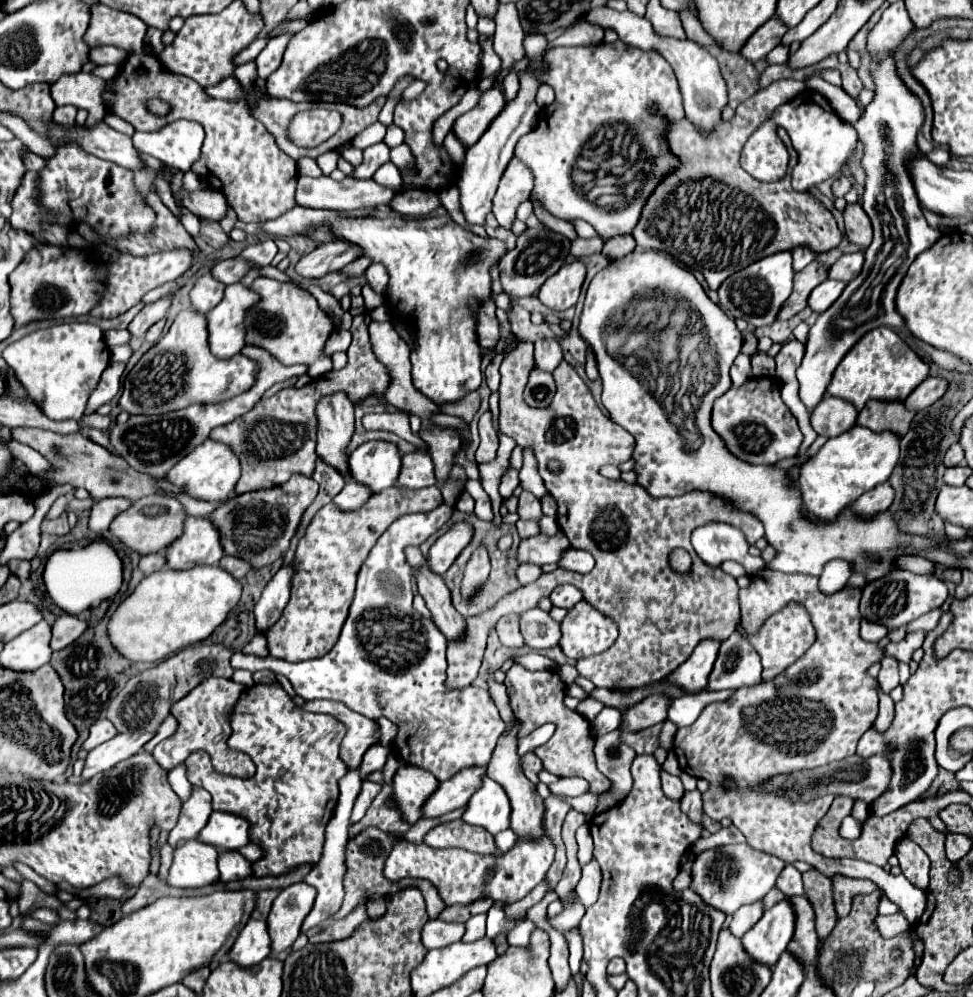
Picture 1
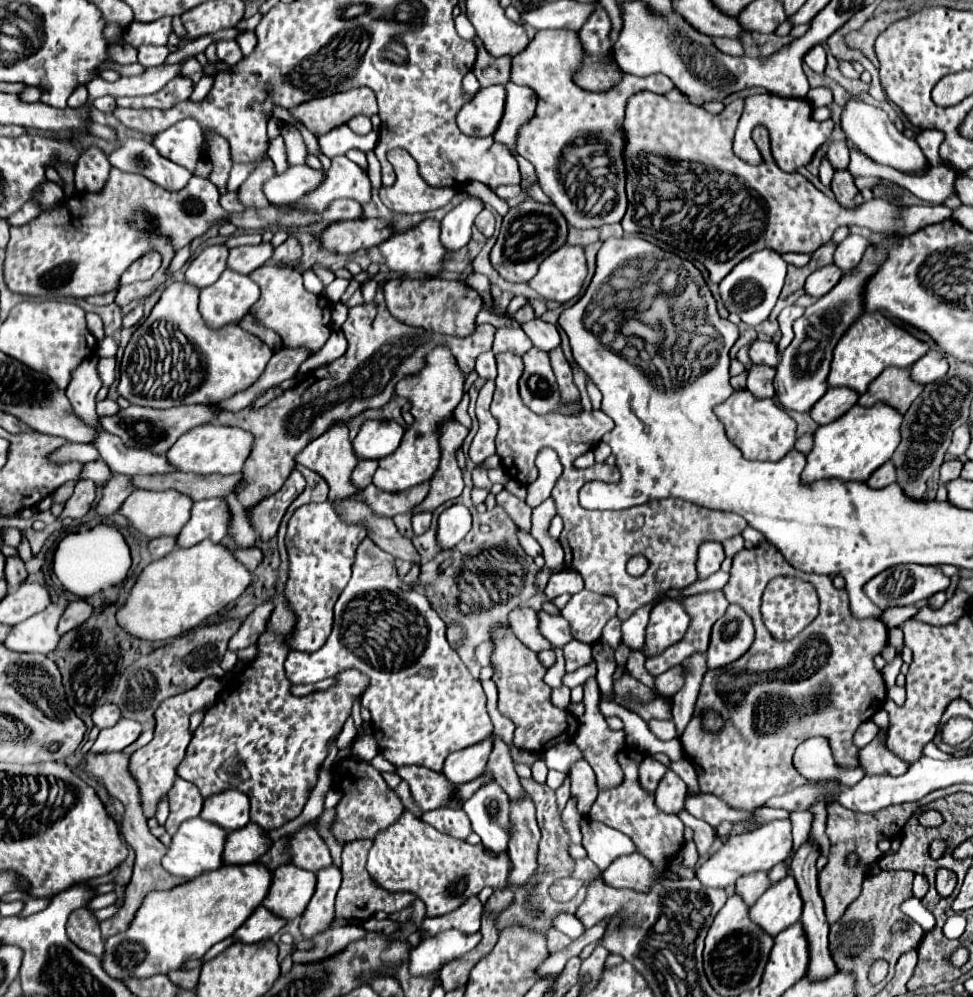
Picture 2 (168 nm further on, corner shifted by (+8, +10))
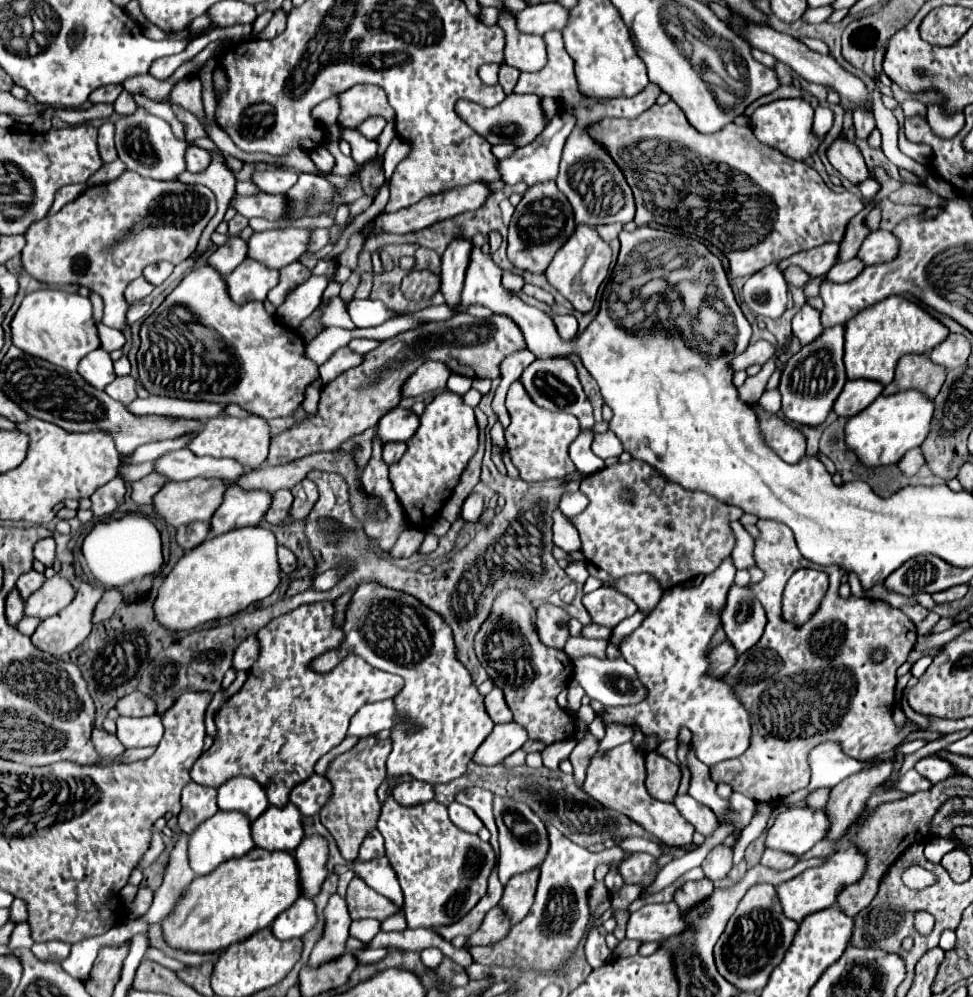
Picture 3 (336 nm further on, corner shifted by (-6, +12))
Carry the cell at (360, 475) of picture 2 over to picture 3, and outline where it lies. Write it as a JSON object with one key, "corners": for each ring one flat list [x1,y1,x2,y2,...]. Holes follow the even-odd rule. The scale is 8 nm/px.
{"corners":[[388,443,384,445,384,461,390,465,390,463,396,463,406,451,406,443]]}

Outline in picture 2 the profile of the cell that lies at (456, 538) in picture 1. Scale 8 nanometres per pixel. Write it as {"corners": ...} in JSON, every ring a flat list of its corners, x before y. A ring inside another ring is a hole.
{"corners":[[452,505,438,517,436,541,440,549,452,549,472,527,472,515,464,505]]}

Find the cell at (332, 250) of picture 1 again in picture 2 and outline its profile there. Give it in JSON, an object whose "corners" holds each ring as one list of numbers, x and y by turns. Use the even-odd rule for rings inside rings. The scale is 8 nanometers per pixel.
{"corners":[[384,219,338,221,328,225,320,235,320,245,330,253,352,255,360,249,374,247,392,235,392,225]]}

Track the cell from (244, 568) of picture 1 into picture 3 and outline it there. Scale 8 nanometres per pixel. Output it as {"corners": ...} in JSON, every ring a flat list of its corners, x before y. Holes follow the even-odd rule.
{"corners":[[288,547,278,549,278,561,280,561,282,573,292,573,296,569,296,557]]}

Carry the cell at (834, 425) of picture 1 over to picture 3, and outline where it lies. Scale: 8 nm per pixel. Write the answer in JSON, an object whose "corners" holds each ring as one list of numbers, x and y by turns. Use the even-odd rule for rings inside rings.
{"corners":[[870,379,848,381,848,385,844,385,840,397,836,399,834,411,842,417,854,417,862,409,866,409,882,393,882,389,884,389,882,383,870,381]]}

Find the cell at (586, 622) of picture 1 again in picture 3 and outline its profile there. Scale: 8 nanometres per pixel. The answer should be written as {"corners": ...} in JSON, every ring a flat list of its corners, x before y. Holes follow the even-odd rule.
{"corners":[[600,587,594,593,584,595,582,603,588,609,592,621,596,625,604,625,604,627,616,627,622,619,626,619,638,611,638,607,632,599,628,599,626,595,622,595,618,591,612,591,608,587]]}

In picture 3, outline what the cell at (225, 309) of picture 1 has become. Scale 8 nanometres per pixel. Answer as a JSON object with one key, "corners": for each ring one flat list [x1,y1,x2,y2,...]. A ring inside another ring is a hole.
{"corners":[[246,257,240,267,236,267,228,277,228,293,232,301,246,303,246,301,264,301,266,293,274,289,280,281,276,269,266,267,264,263]]}

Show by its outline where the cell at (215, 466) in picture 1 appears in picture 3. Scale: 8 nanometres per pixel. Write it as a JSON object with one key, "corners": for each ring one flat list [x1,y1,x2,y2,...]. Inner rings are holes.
{"corners":[[218,415,214,419,208,419,204,429,188,443,188,449,196,453,198,457,210,455,210,457,230,457,240,461,248,469,258,469,264,465,268,457,268,447,270,447,270,427,266,419,258,415,248,415,244,419,238,417,228,417,228,415]]}

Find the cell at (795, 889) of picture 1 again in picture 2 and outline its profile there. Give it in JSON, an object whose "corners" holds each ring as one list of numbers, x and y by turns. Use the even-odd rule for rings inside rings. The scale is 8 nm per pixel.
{"corners":[[794,811,790,813,789,819,792,824,793,847,792,855,784,861,784,865,790,869,794,853,807,840,811,828,812,814,809,811]]}

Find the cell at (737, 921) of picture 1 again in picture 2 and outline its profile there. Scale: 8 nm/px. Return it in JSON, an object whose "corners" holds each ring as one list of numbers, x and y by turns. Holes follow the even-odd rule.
{"corners":[[746,875,744,879,738,879,736,883,736,895,742,897,742,901,752,907,756,899,770,887,768,875]]}

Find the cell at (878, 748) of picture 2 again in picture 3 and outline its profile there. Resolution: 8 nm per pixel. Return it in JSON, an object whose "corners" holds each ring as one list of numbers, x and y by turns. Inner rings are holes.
{"corners":[[932,755,920,759,914,769,920,775,924,775,926,779,930,779,932,783,940,783,940,781,944,781,956,773,954,765,948,765,948,761,940,759,940,757,932,757]]}

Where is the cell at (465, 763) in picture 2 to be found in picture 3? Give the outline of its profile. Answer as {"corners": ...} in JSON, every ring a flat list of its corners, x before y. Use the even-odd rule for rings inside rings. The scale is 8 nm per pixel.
{"corners":[[514,721,494,725,492,733,484,739,484,745,474,755,474,761,480,765,498,765,508,755,518,751,528,741,528,733]]}

